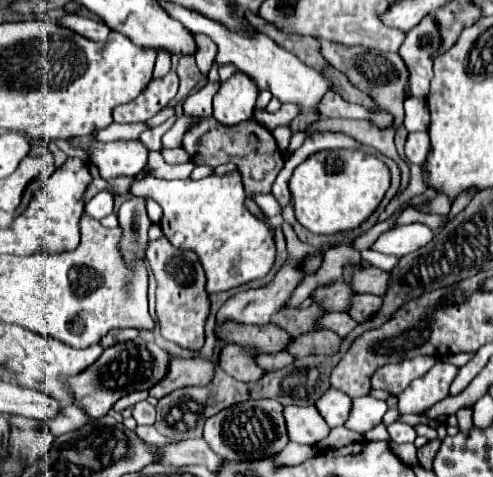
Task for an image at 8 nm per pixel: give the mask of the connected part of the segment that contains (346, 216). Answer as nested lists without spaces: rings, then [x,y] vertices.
[[[322,150],[298,164],[288,180],[296,220],[314,234],[336,236],[366,222],[390,186],[390,172],[382,160],[362,150]]]

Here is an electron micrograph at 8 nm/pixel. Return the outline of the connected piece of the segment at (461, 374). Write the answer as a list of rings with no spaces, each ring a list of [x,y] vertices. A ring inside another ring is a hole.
[[[470,362],[464,364],[464,366],[460,366],[454,382],[450,384],[450,394],[452,394],[452,396],[454,396],[454,394],[460,394],[460,392],[468,386],[468,382],[470,382]]]

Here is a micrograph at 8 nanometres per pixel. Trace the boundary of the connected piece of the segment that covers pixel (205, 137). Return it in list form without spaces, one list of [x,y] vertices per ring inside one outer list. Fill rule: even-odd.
[[[194,118],[192,128],[184,134],[182,148],[190,154],[190,162],[196,166],[216,168],[220,164],[234,162],[240,170],[242,186],[248,196],[268,194],[280,168],[284,166],[284,156],[278,150],[274,136],[256,120],[246,120],[236,126],[222,126],[216,118]]]

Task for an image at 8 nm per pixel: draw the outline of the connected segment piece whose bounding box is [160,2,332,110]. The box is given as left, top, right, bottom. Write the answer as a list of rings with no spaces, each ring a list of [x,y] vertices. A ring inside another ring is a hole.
[[[160,2],[160,4],[170,16],[178,18],[192,34],[200,32],[200,34],[206,34],[214,40],[214,44],[218,46],[218,56],[216,56],[218,66],[234,64],[236,70],[248,74],[258,84],[260,90],[272,92],[272,96],[278,98],[282,104],[292,102],[292,104],[300,106],[300,110],[318,110],[318,102],[322,100],[322,96],[332,90],[332,82],[328,78],[324,78],[322,74],[318,74],[316,70],[312,70],[310,66],[300,62],[292,52],[280,48],[266,34],[258,34],[256,38],[248,38],[248,36],[242,36],[242,34],[228,30],[220,22],[214,22],[214,20],[210,20],[198,12],[192,12],[188,8],[182,8],[178,4],[168,4],[168,2]]]

